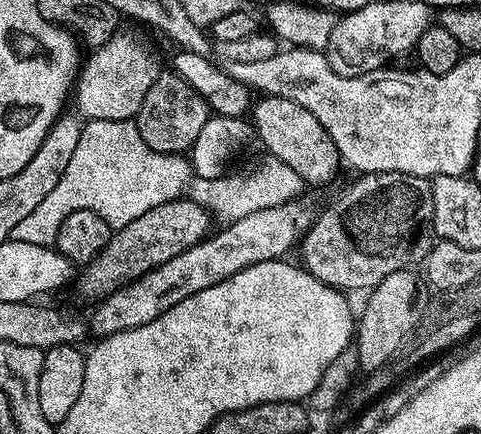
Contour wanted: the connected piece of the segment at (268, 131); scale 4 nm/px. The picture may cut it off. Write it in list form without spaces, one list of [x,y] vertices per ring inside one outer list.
[[[261,95],[251,105],[250,123],[258,140],[260,136],[261,142],[269,148],[268,152],[286,166],[290,166],[305,185],[324,184],[342,168],[340,155],[330,134],[326,134],[326,130],[322,130],[322,122],[318,122],[318,118],[314,118],[314,114],[306,110],[306,106],[298,106],[298,102]]]

